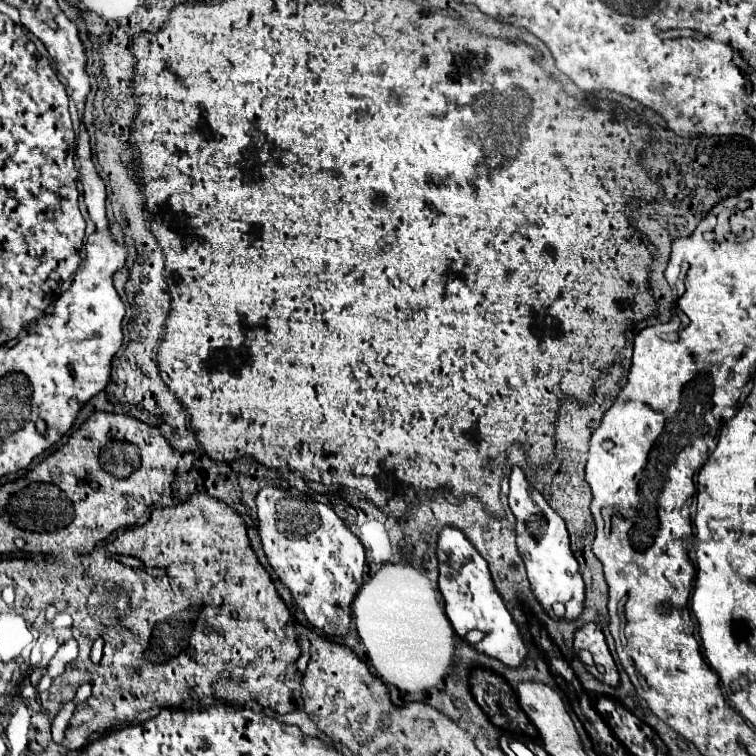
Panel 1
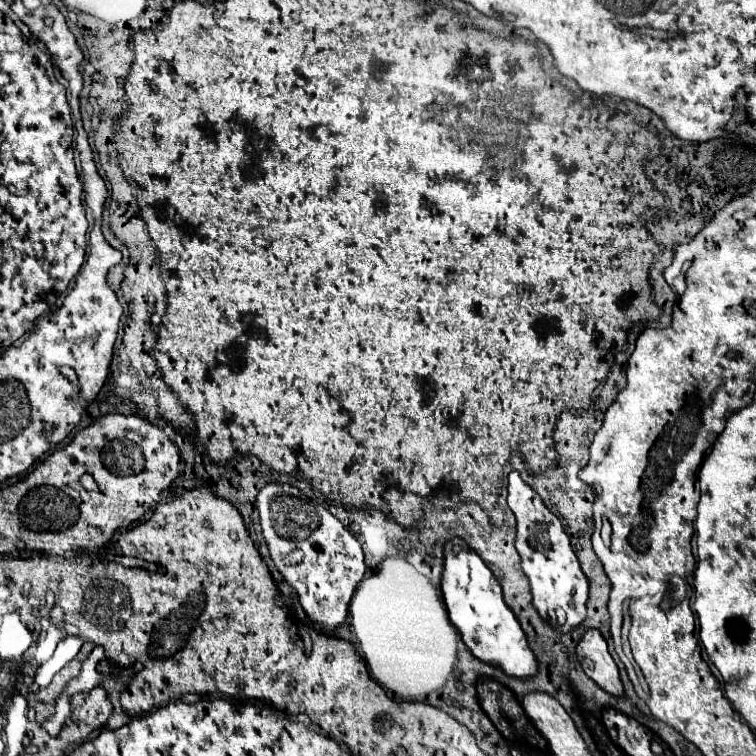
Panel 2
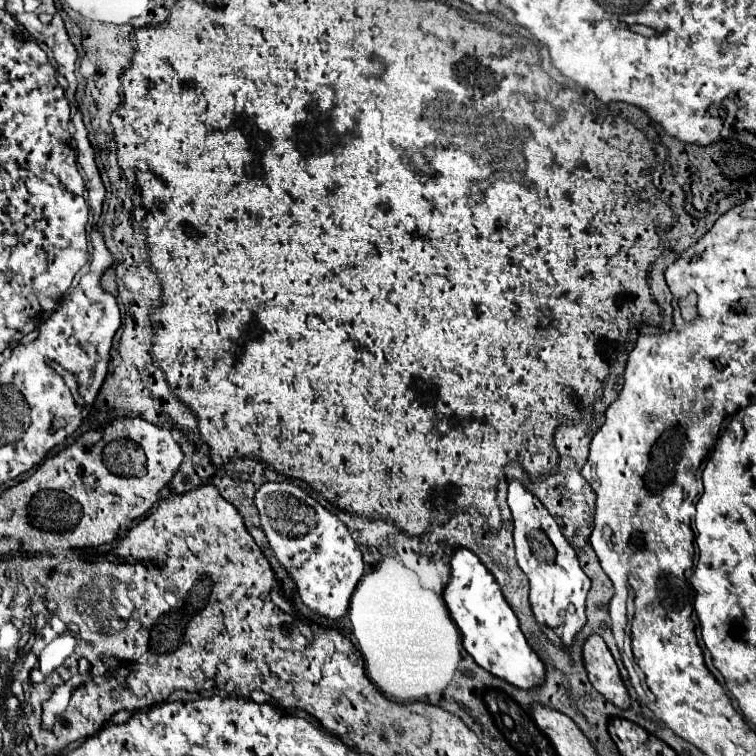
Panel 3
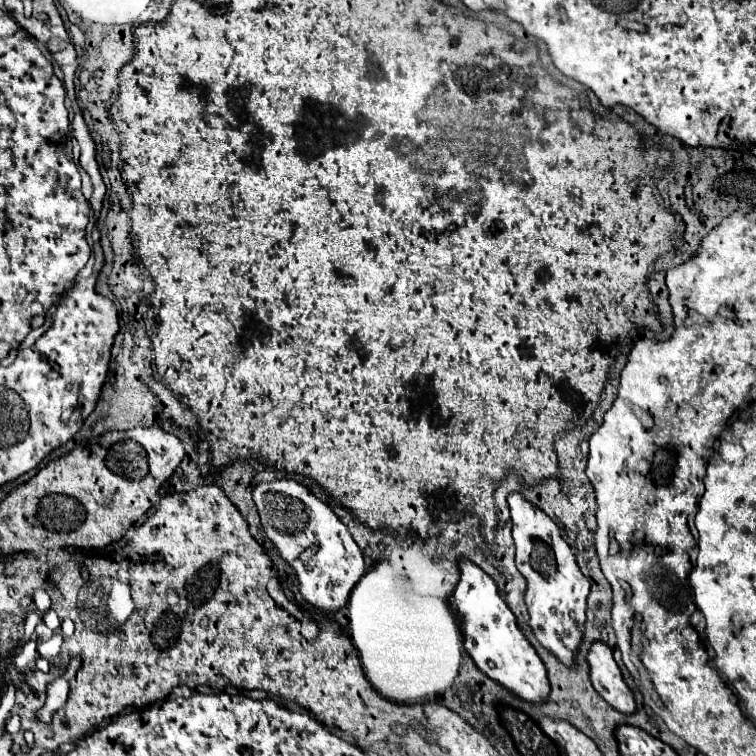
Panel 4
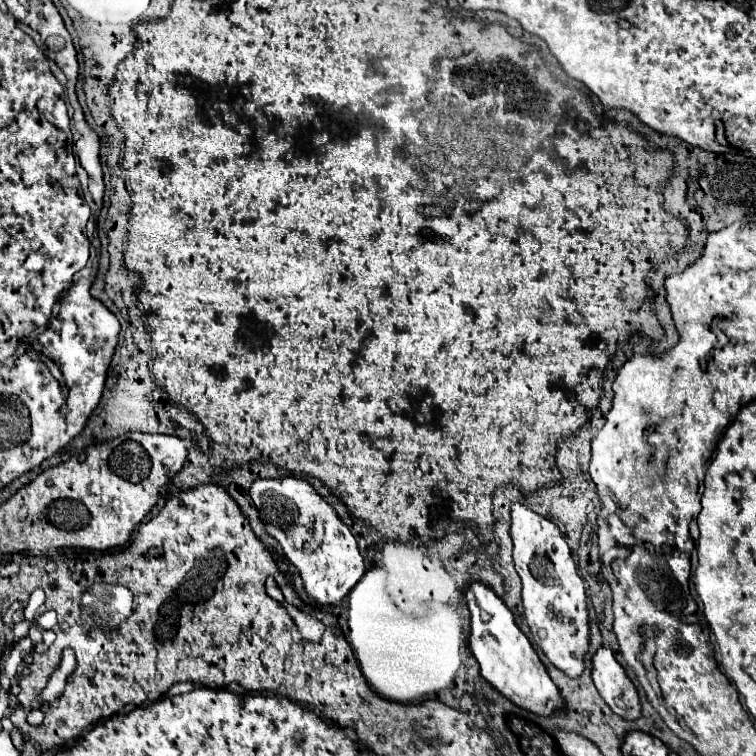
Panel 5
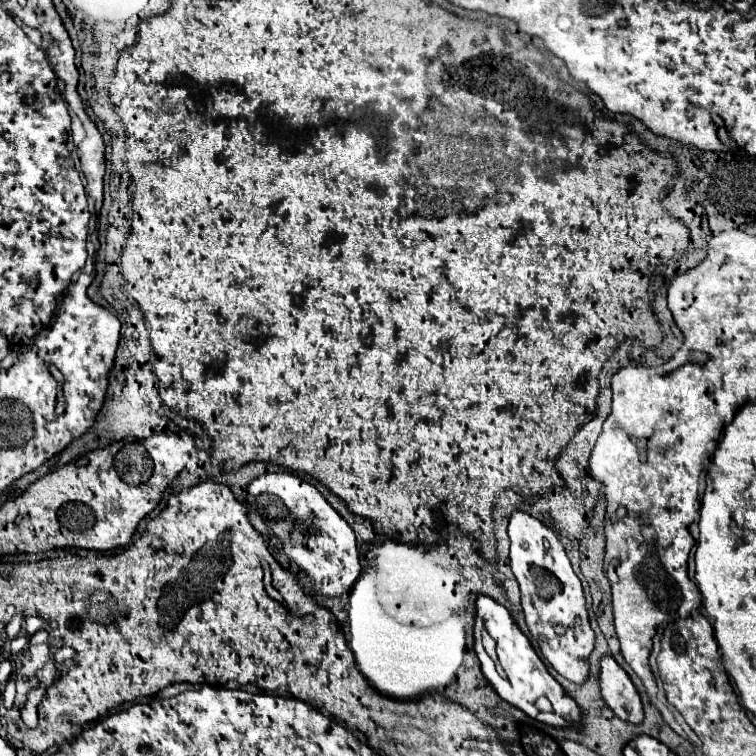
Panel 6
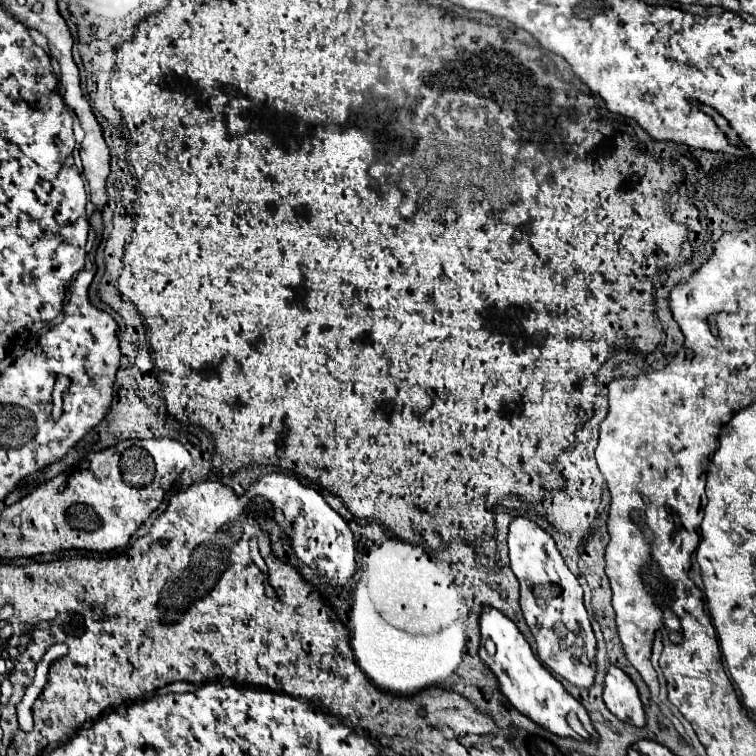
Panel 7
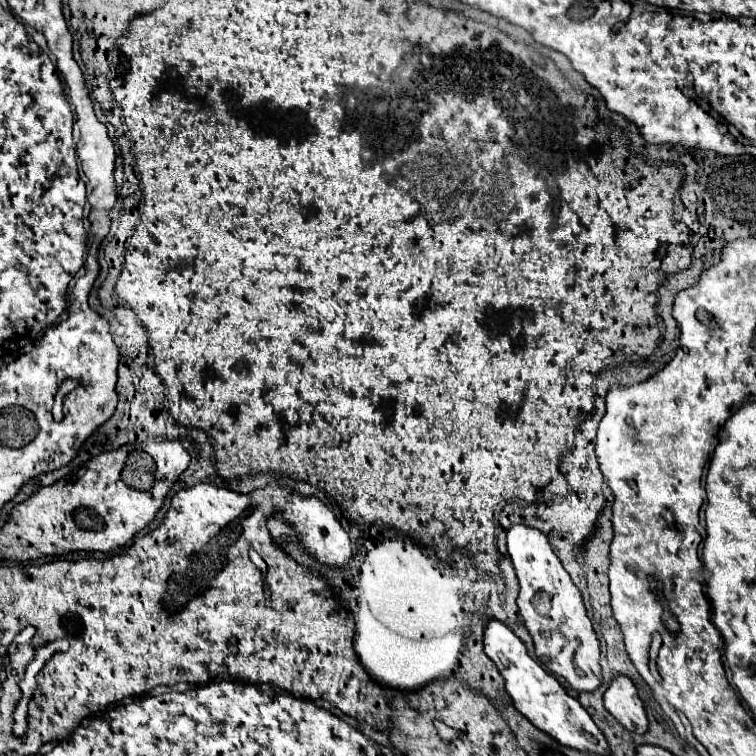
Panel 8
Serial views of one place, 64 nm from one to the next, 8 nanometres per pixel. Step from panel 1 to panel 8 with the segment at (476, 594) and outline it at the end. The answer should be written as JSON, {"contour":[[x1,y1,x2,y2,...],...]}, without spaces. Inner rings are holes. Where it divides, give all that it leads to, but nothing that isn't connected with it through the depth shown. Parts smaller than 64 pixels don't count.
{"contour":[[490,618,484,628,484,652,502,674,506,682,506,692,510,694,514,708,522,712,536,728,550,734,564,746,572,746,572,748,588,750,596,754,608,754,608,742,598,730,598,726,594,724,594,720,590,718,590,714,582,708,582,704,576,698,572,698,560,686,560,682,552,674,548,674,536,660,530,658,524,642,512,632,512,628,508,628,504,622,496,618],[582,730,590,732,594,740,588,740,582,734]]}

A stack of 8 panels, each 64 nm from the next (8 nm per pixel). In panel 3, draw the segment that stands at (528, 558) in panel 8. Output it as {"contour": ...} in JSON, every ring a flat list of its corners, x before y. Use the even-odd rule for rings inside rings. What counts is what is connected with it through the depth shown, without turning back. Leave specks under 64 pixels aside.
{"contour":[[510,480,508,486,508,506,514,518,514,544,516,544,516,560,520,570,530,580,530,604,534,616,542,628,556,630,560,626,560,614,564,612,566,622,560,636,550,636,554,644,570,646,580,628,586,624,584,602,590,590,590,580,578,564,574,548,564,538,558,522,550,516,544,504,528,492,520,480]]}

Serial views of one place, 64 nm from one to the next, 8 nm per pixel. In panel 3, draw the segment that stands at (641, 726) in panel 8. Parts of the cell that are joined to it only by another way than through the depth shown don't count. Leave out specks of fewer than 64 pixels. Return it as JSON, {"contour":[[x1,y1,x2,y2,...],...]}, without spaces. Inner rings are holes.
{"contour":[[592,634,584,642,582,658,584,658,584,668,588,672,592,686,618,708,628,708,630,696,622,684,618,666,614,662,606,642,598,634]]}

